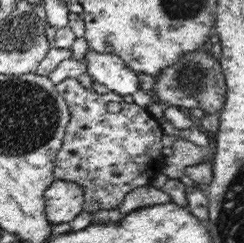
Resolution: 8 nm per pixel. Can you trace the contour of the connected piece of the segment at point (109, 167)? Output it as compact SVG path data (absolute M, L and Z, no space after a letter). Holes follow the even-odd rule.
M76 79L57 86L71 112L60 150L53 160L55 178L71 180L84 190L86 212L119 207L134 188L148 185L162 170L162 127L146 108L125 102L119 94L98 94L83 88ZM108 104L121 104L119 112L109 112Z

